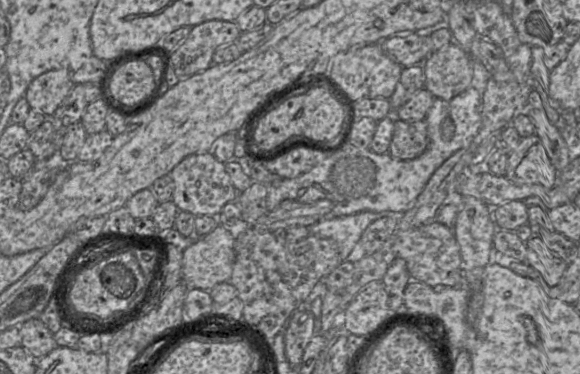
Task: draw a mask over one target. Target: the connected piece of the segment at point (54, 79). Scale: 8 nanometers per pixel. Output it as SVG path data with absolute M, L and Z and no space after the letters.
M50 70L29 84L24 98L31 109L51 116L74 85L71 73L66 70Z

